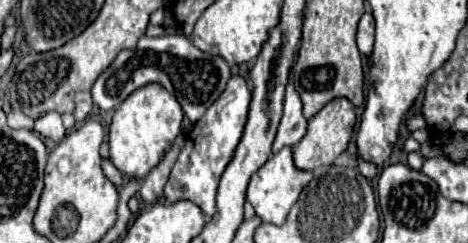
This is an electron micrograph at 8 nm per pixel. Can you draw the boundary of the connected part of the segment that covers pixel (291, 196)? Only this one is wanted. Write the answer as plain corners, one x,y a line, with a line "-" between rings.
285,146
281,152
273,154
253,176
251,176
251,182
249,182
249,188
247,188
247,200
253,204
257,216
263,220
263,222
269,222
269,224
283,224
291,206
297,202
301,190
313,180
313,172
307,172
307,170
299,170
295,164
293,164
293,154
291,154
291,148

